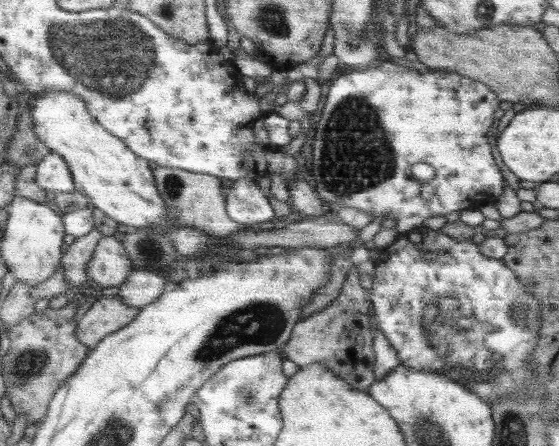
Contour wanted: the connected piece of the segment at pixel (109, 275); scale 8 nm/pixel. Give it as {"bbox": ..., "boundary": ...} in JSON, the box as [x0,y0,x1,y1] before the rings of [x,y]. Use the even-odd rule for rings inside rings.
{"bbox":[86,236,133,288],"boundary":[[[103,236],[86,265],[86,274],[103,288],[120,286],[133,271],[121,241],[113,236]]]}

